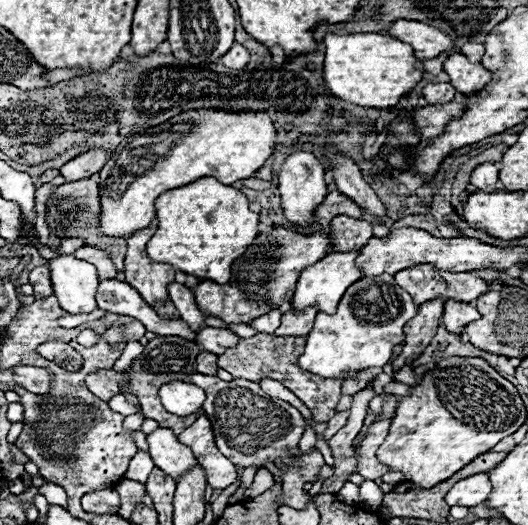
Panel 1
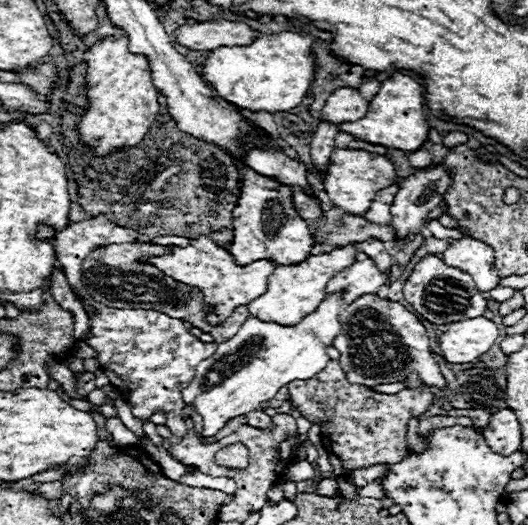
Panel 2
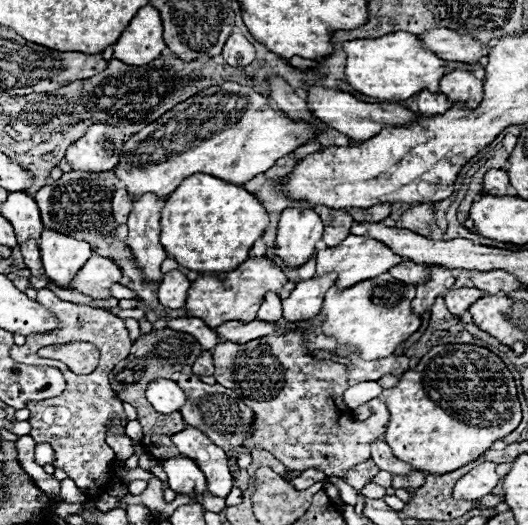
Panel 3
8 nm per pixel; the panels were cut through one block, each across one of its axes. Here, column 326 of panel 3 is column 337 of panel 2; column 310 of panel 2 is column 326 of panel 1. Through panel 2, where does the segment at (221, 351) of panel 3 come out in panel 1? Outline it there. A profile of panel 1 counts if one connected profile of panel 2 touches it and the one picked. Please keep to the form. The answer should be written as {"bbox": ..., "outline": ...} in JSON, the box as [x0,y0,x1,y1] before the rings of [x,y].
{"bbox":[218,334,356,422],"outline":[[[256,334],[252,338],[242,338],[236,348],[226,350],[218,356],[218,368],[224,368],[234,378],[244,378],[250,382],[260,382],[264,378],[272,378],[282,382],[296,398],[300,398],[312,412],[312,418],[316,422],[328,422],[336,414],[336,404],[340,398],[340,390],[346,378],[356,376],[354,370],[346,372],[340,378],[318,378],[316,374],[310,374],[298,366],[298,358],[306,346],[306,336],[274,336],[274,334]]]}

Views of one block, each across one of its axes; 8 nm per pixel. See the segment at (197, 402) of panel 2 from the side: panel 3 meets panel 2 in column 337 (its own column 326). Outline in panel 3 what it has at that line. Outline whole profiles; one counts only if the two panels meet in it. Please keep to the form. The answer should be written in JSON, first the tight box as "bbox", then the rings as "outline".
{"bbox":[322,272,420,360],"outline":[[[388,272],[374,276],[350,290],[338,290],[332,286],[322,304],[322,332],[336,340],[336,356],[346,358],[352,352],[344,352],[344,346],[352,346],[362,360],[380,360],[392,356],[394,350],[420,328],[420,318],[412,314],[410,302],[416,296],[416,288],[398,282]]]}

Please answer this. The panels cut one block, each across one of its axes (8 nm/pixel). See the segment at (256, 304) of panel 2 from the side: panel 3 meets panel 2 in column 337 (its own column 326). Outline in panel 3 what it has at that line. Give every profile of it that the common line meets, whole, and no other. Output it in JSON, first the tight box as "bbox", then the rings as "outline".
{"bbox":[314,234,402,290],"outline":[[[350,234],[350,238],[346,238],[344,242],[340,242],[340,246],[326,248],[326,250],[318,252],[314,258],[316,258],[316,276],[334,272],[338,276],[336,278],[338,290],[346,290],[366,278],[374,278],[382,272],[388,272],[390,268],[394,268],[396,264],[402,262],[402,258],[398,258],[398,254],[394,254],[386,244],[382,244],[378,240],[364,238],[364,236],[354,236],[354,234]]]}

